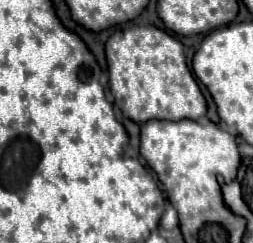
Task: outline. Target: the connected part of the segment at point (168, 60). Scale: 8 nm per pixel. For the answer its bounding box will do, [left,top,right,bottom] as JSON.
[106,25,206,123]

